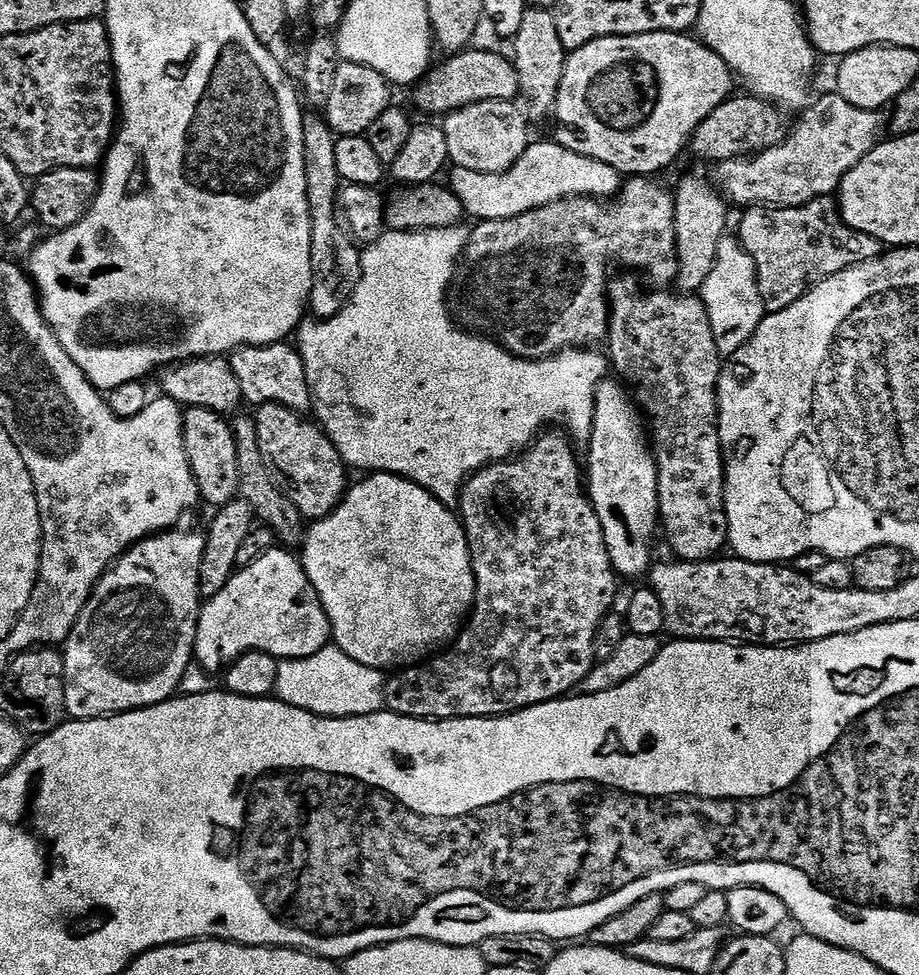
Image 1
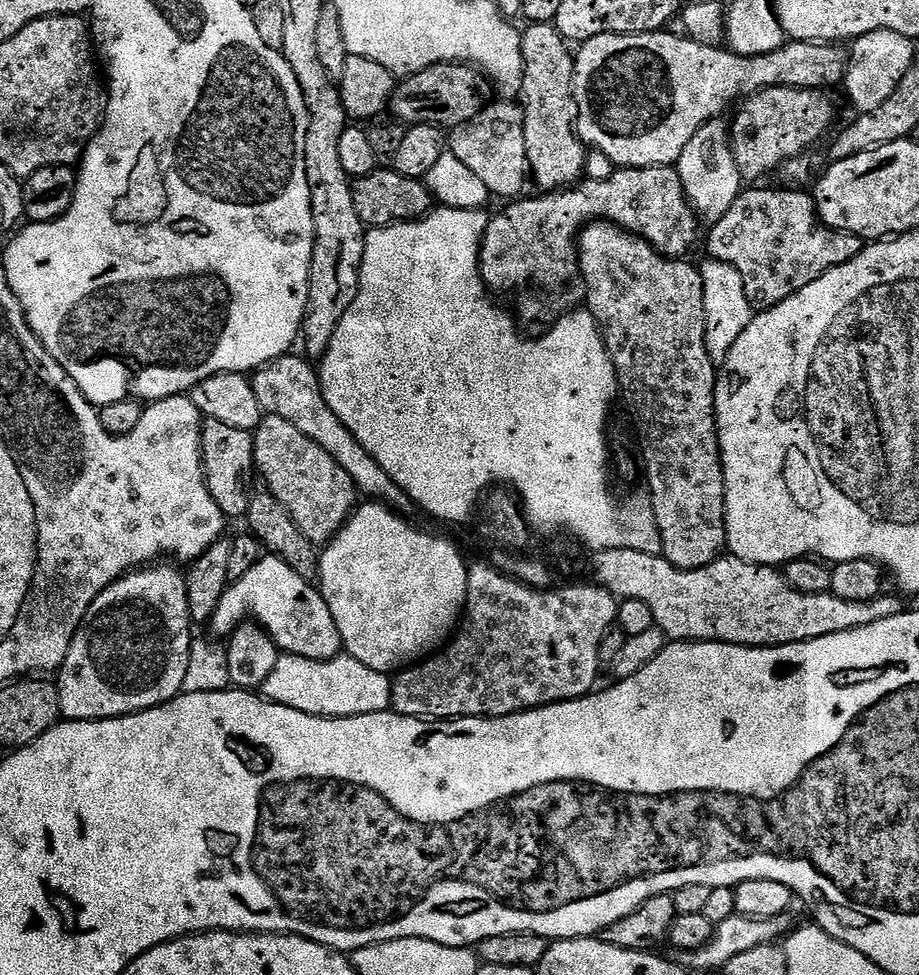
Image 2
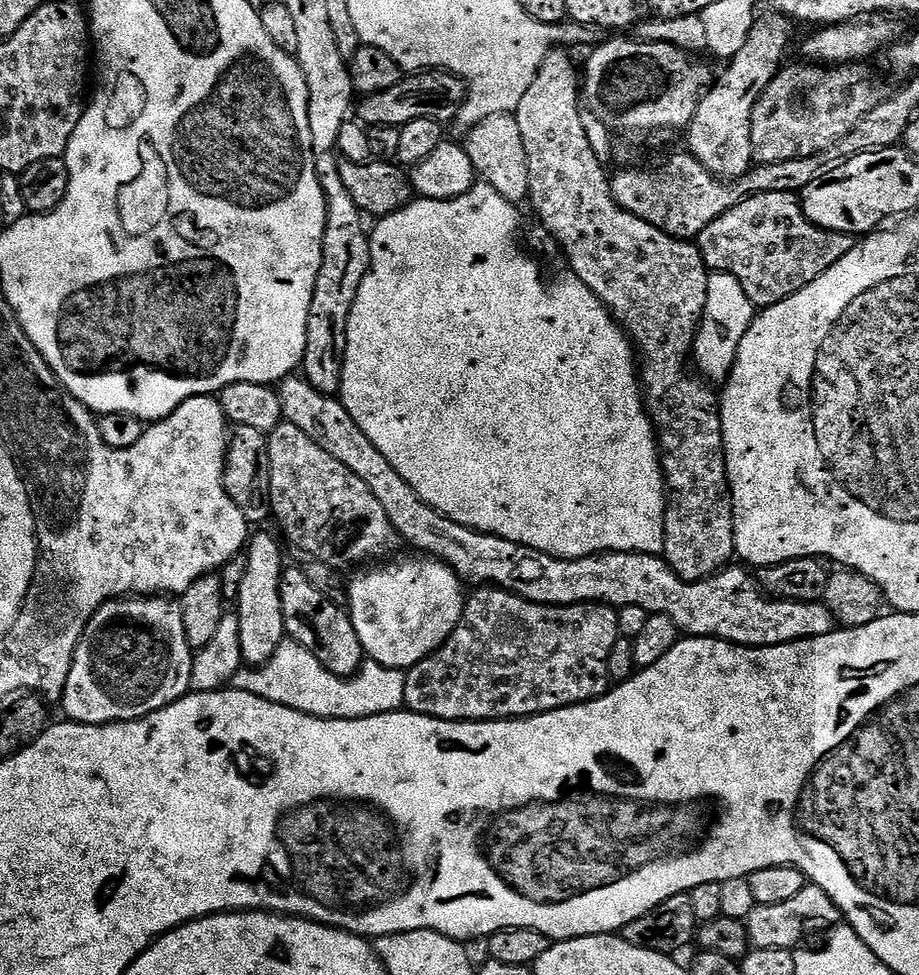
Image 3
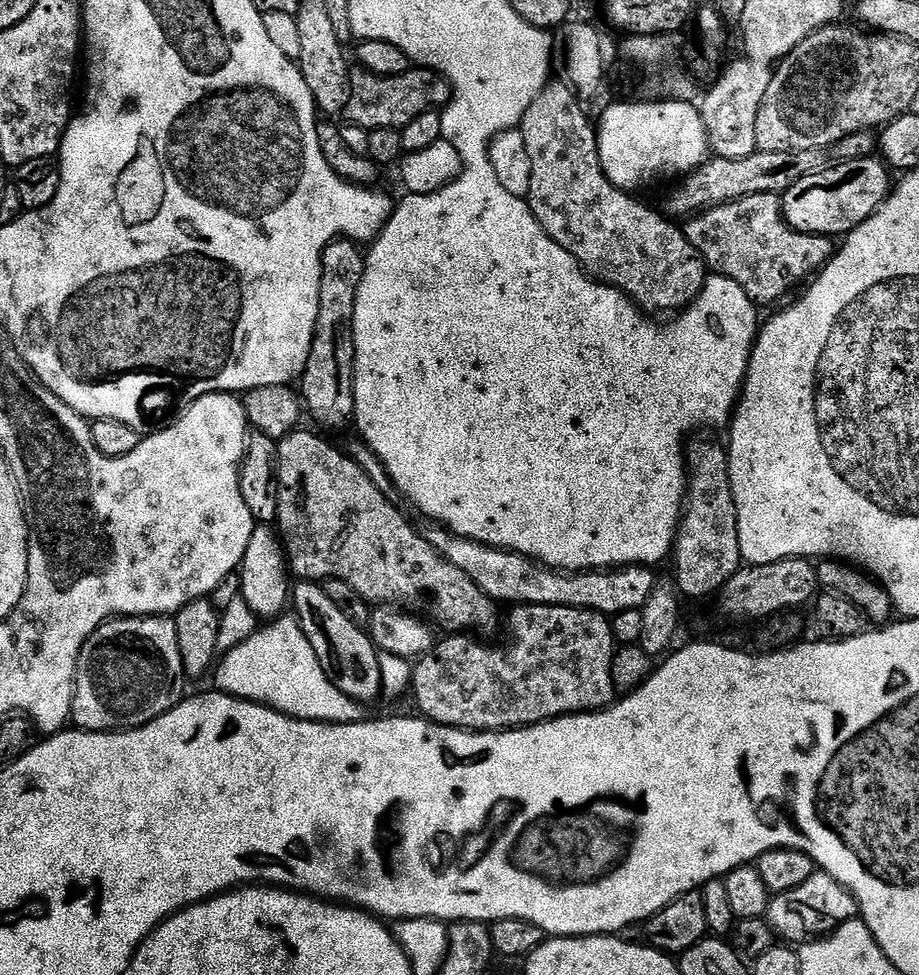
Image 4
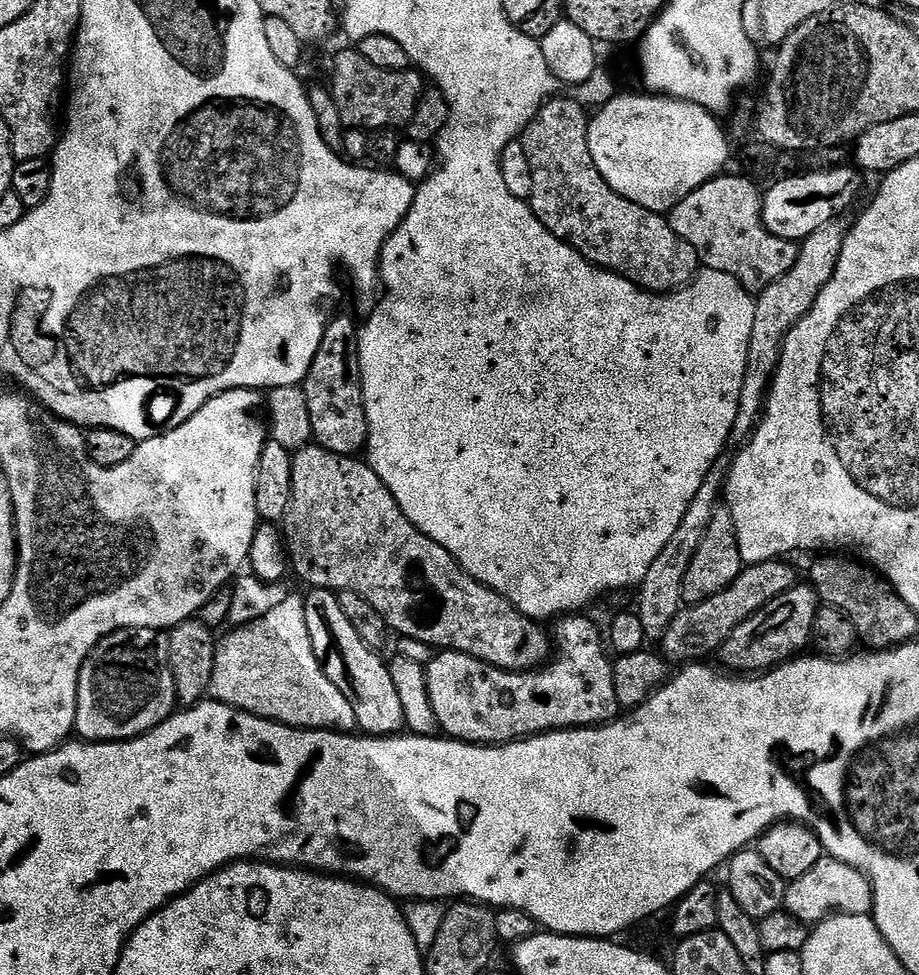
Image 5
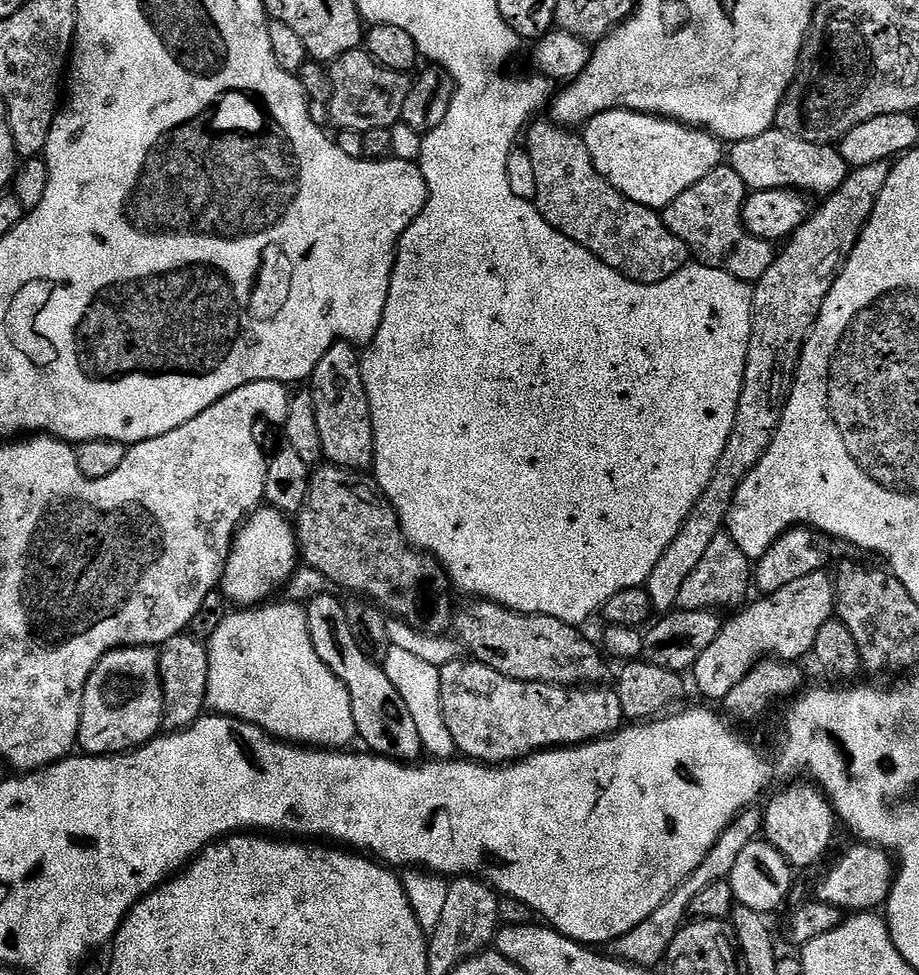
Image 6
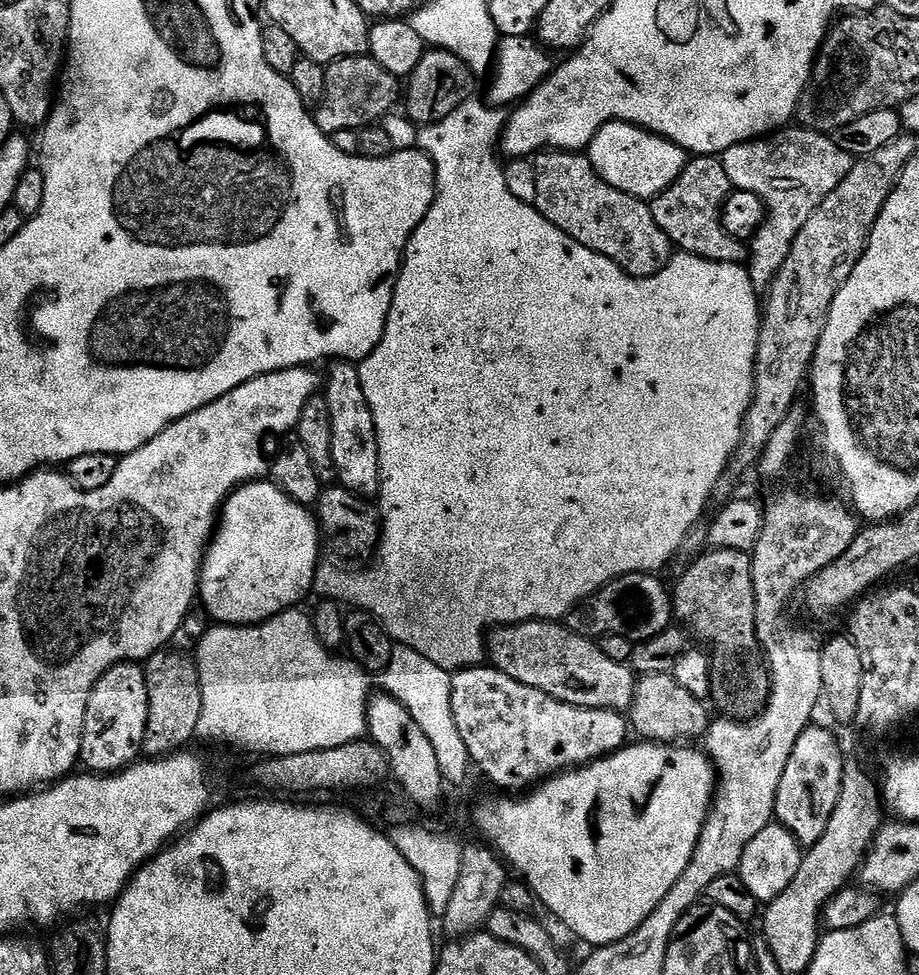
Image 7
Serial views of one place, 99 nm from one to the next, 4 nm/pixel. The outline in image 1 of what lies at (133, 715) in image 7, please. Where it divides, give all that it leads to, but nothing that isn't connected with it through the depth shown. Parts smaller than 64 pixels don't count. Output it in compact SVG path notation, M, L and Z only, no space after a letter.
M169 530L155 536L149 536L146 540L140 540L135 546L128 549L107 572L104 573L96 588L90 594L74 630L68 635L68 639L62 648L64 658L64 689L66 690L66 710L73 720L97 720L100 716L115 716L117 712L133 712L139 708L149 708L155 704L161 704L164 700L173 699L177 695L182 678L188 667L194 663L196 650L196 631L198 630L198 618L202 607L202 593L200 590L200 571L202 570L202 558L204 557L205 533L180 532L181 530Z

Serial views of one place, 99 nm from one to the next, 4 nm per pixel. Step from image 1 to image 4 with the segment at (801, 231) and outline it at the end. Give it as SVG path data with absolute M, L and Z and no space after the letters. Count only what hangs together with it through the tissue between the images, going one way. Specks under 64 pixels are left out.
M750 194L741 200L719 204L717 208L707 208L705 212L691 217L683 225L683 230L684 237L694 250L698 250L705 265L715 275L738 282L738 286L746 290L746 298L758 306L782 299L795 284L803 285L809 278L815 277L834 255L834 244L829 237L796 232L784 221L784 205L777 194Z

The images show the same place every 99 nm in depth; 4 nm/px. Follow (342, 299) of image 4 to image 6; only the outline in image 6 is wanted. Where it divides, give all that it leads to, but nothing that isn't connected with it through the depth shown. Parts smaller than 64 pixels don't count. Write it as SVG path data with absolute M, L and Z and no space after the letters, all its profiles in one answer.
M337 340L326 354L322 354L322 362L318 362L312 371L310 391L314 398L314 418L318 418L318 438L322 438L324 460L329 465L351 472L367 473L375 465L376 455L370 402L366 398L360 369L361 359L357 345Z

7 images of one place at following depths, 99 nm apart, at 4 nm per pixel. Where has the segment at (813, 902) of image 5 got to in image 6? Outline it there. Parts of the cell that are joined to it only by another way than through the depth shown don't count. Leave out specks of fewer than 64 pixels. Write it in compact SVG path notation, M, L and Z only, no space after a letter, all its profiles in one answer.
M856 842L849 852L844 852L832 864L832 869L820 880L814 892L815 899L826 902L830 906L839 908L848 914L859 914L861 912L872 912L879 906L887 905L888 895L892 892L892 882L894 879L894 860L883 848L877 848L874 844Z

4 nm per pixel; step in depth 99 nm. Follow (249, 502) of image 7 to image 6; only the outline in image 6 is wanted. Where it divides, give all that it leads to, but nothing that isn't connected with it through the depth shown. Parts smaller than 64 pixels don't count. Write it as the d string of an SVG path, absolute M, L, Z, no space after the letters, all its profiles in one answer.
M261 506L249 515L232 541L232 551L224 564L222 591L236 606L260 606L271 601L276 591L287 585L298 567L296 530L293 521L276 508Z

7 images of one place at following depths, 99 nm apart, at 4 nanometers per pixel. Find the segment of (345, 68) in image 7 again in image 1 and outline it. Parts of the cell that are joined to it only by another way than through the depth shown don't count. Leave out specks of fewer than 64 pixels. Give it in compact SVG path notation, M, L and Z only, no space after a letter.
M472 46L465 51L449 55L445 64L438 68L433 67L424 79L415 85L416 104L422 111L432 115L429 117L443 118L474 102L515 101L520 96L520 82L515 63L509 57L507 60L496 52L483 52L476 47Z

